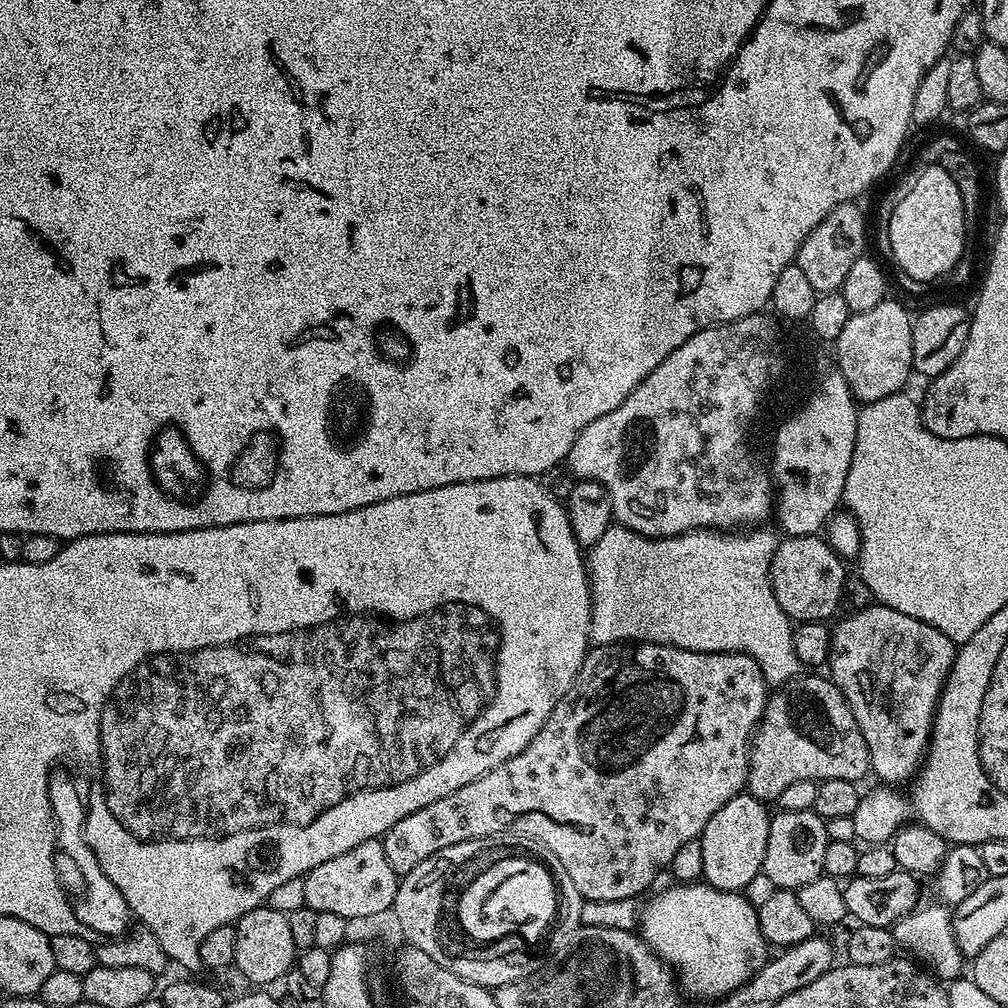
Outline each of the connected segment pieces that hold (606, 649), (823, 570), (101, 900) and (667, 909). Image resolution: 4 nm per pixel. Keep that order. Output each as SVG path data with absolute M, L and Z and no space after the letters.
M625 642L623 644L602 644L593 647L584 659L578 678L570 686L568 693L554 706L550 718L534 734L534 738L514 758L502 762L502 766L494 766L486 774L482 774L474 782L454 790L446 798L438 798L430 802L430 806L422 806L422 810L414 810L414 814L406 814L402 822L394 822L390 830L384 833L384 853L386 862L394 866L397 877L403 878L418 862L438 854L438 850L446 850L446 846L454 846L467 840L486 840L489 838L515 838L544 849L549 857L560 863L568 880L581 892L584 900L594 902L618 902L619 900L636 900L660 876L660 871L671 865L674 854L678 854L686 842L699 840L706 830L706 824L714 814L730 802L732 798L745 791L748 782L748 752L752 749L752 738L759 724L764 707L768 705L770 685L764 681L762 670L754 658L741 652L695 652L682 650L665 644L646 644L643 642Z
M819 535L781 539L772 559L772 589L774 598L778 598L778 606L782 606L784 613L796 622L831 621L837 615L835 612L842 608L846 579L844 564L827 539Z
M61 773L53 782L54 794L50 798L52 814L56 820L56 842L59 853L64 855L76 866L76 870L82 880L85 892L85 900L75 901L73 908L75 916L82 922L89 933L100 934L102 938L111 940L124 936L131 927L132 915L129 904L122 892L114 886L110 878L106 877L101 863L93 854L93 848L89 846L85 838L85 806L80 789L74 786L73 780L67 773Z
M707 882L671 885L660 892L648 905L643 905L638 916L638 932L652 951L672 969L685 997L715 1002L721 996L737 992L747 980L755 975L765 960L769 959L770 948L764 943L764 935L758 926L757 905L751 904L747 895L712 888Z

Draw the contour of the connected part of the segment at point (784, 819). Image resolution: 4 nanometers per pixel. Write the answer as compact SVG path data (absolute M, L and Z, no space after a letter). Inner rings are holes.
M777 811L769 822L769 840L766 842L763 875L768 876L770 882L774 882L780 890L795 890L806 886L806 882L814 882L814 878L825 875L823 862L828 842L826 822L815 812Z

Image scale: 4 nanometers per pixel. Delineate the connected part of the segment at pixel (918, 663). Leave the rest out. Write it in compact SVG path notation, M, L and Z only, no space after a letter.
M874 602L868 608L847 614L849 616L845 620L837 619L836 626L834 624L831 629L832 646L826 663L828 668L832 667L830 679L846 698L854 714L854 722L858 722L858 730L862 730L862 738L866 738L871 775L876 775L880 779L877 781L884 786L907 785L919 773L928 751L936 707L956 661L958 645L946 638L942 630L918 618L910 618L910 614L890 610L890 606L885 604Z

